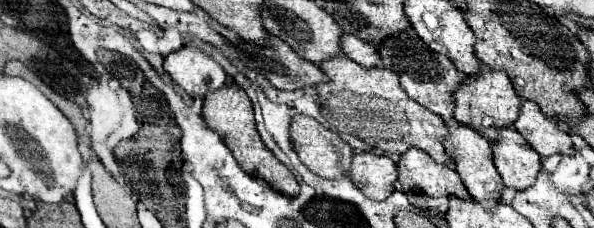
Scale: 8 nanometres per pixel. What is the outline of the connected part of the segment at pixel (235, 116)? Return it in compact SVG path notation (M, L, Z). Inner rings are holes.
M225 84L219 90L207 92L203 98L203 118L205 118L207 126L211 126L211 130L215 130L227 142L227 148L235 154L235 158L239 158L239 164L243 166L243 170L247 170L251 174L259 174L261 180L275 186L275 190L279 190L287 196L299 194L299 184L297 184L293 172L285 164L281 164L273 156L273 152L267 150L267 146L263 144L263 140L257 132L255 118L253 118L253 104L243 88L239 88L237 84Z

